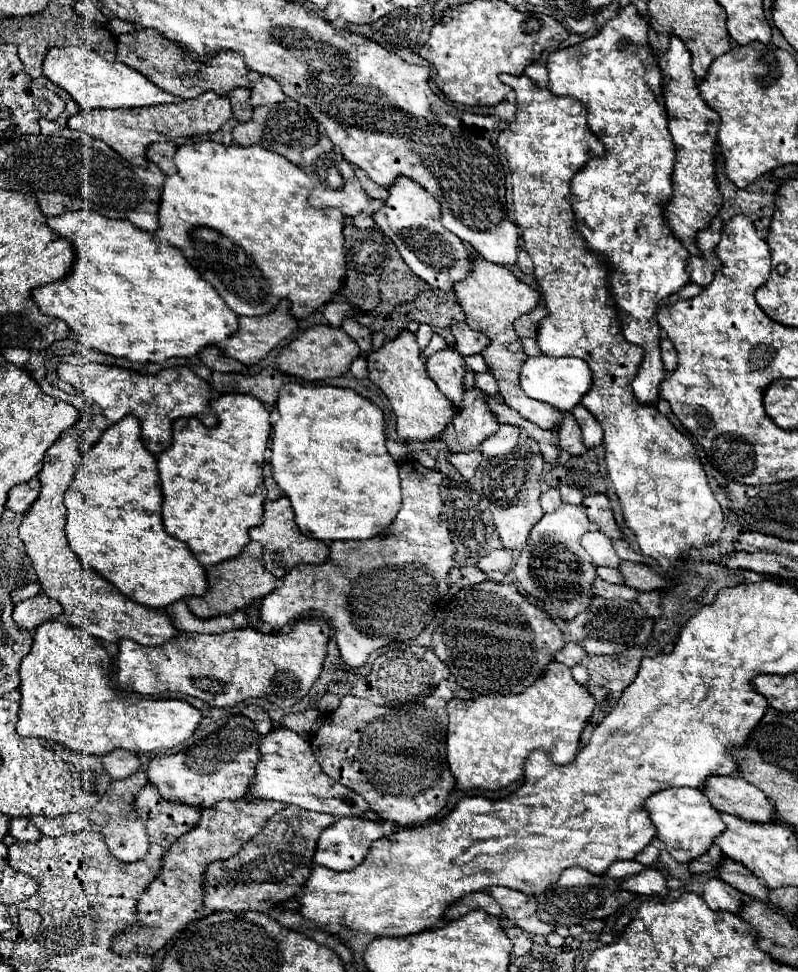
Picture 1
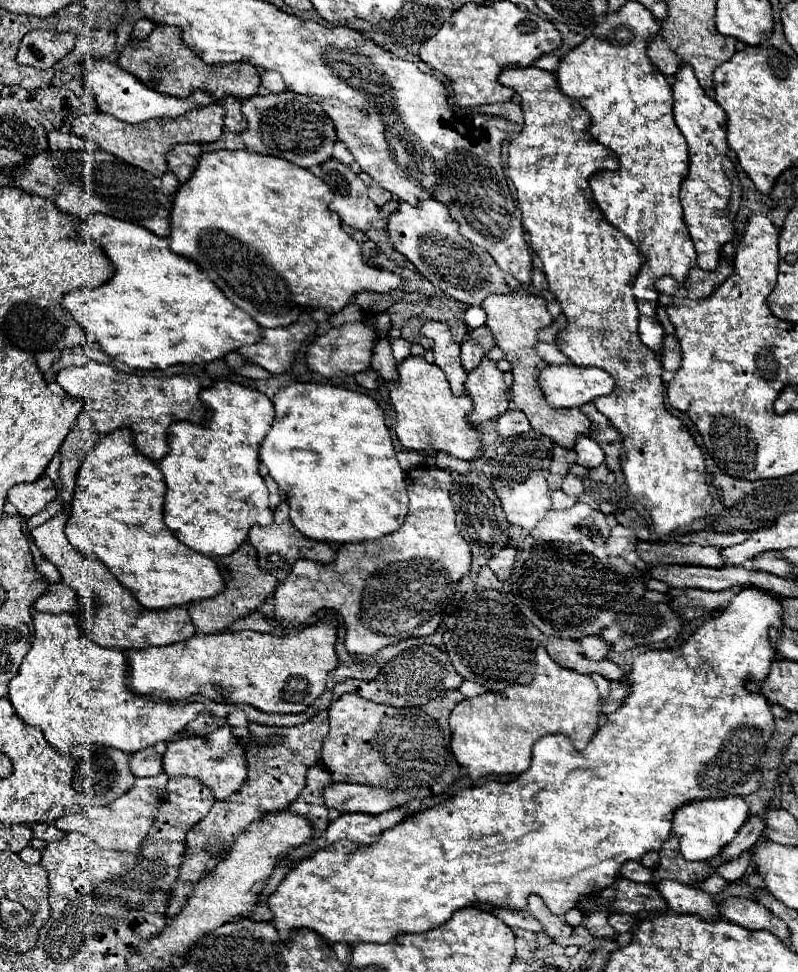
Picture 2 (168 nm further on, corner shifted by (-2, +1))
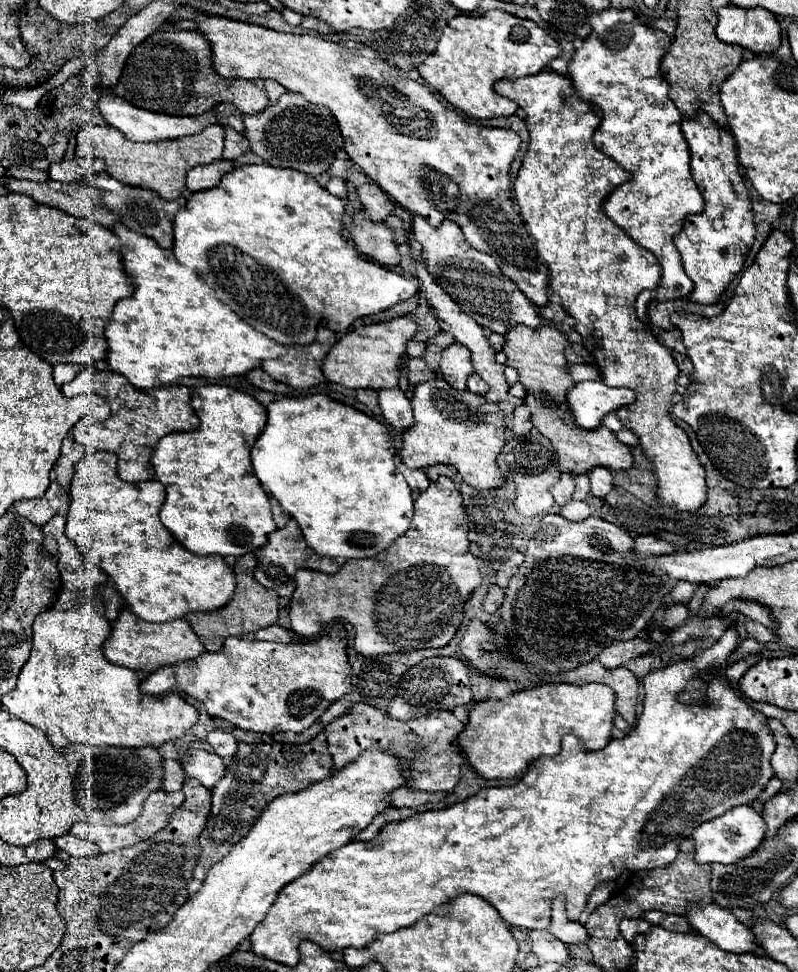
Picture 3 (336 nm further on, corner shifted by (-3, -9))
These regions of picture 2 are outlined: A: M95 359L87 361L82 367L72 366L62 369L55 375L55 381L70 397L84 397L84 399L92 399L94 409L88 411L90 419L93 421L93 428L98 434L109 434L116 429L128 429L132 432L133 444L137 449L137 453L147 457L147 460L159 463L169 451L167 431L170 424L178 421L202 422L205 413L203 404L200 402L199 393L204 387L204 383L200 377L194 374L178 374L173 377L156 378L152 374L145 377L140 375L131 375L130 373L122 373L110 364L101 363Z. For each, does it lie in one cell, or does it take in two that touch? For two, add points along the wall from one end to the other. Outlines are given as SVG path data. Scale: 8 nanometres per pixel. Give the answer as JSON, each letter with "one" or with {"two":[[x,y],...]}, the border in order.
{"A":"one"}

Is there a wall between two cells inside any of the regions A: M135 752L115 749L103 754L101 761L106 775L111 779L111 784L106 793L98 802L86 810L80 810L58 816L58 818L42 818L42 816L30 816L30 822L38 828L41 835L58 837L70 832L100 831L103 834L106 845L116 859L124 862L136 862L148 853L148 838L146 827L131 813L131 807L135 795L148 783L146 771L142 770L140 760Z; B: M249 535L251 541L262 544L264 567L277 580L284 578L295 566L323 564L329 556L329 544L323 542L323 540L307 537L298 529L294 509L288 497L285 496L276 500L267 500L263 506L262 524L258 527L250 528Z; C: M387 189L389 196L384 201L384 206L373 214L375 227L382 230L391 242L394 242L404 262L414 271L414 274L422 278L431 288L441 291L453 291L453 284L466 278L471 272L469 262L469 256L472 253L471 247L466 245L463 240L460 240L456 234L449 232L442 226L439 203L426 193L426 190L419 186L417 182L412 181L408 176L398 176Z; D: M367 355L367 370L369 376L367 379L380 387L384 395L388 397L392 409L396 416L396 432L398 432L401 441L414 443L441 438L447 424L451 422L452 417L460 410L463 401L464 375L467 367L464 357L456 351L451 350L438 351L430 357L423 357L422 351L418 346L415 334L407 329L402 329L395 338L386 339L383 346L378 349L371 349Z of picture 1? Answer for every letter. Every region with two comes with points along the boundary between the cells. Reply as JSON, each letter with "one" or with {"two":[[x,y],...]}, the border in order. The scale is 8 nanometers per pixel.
{"A":{"two":[[140,769],[136,769],[129,776],[111,781]]},"B":"one","C":"one","D":{"two":[[425,357],[424,365],[427,375],[456,411]]}}

